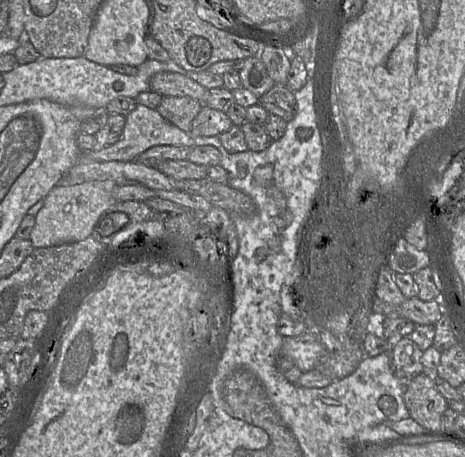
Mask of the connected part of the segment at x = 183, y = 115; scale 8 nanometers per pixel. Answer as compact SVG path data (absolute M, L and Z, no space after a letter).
M163 97L156 110L169 123L190 133L191 123L200 112L203 103L190 97Z

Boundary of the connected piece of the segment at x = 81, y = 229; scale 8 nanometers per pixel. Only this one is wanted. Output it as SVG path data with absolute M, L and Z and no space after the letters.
M112 180L90 181L72 186L54 186L44 197L44 204L35 215L29 240L34 248L46 248L85 240L91 236L99 217L117 201Z

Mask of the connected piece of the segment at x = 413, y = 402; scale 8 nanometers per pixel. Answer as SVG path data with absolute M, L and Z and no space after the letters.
M421 373L408 380L404 402L410 417L419 425L427 430L442 429L442 414L448 409L448 404L433 379Z

